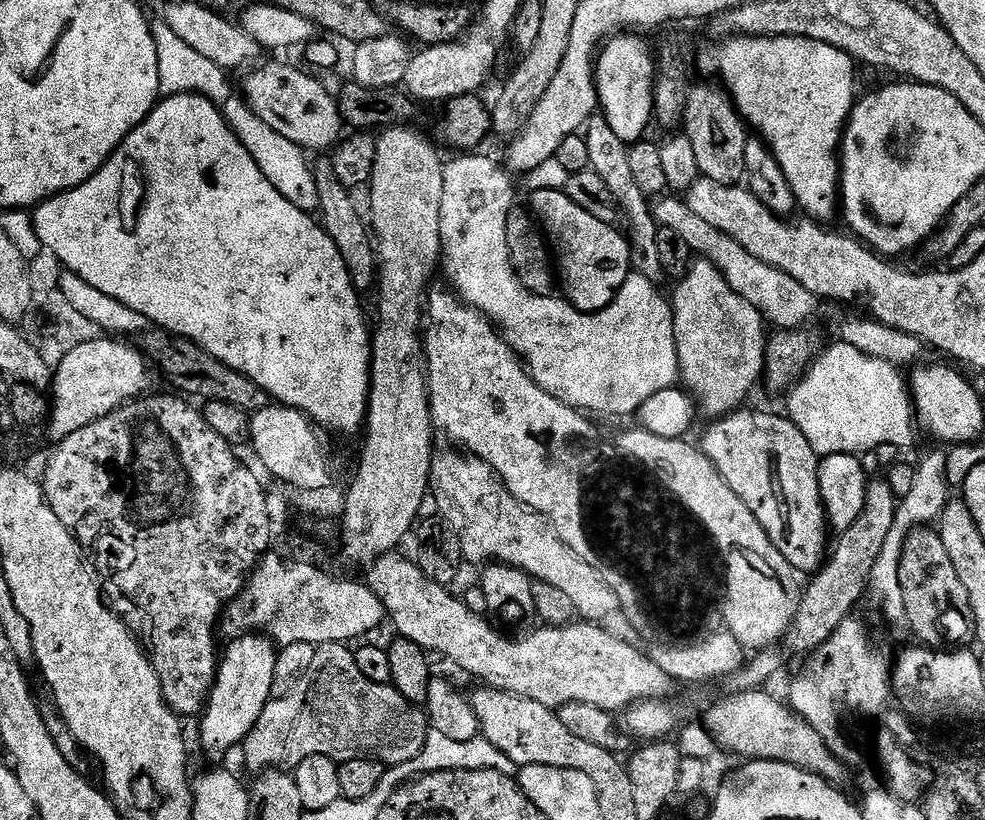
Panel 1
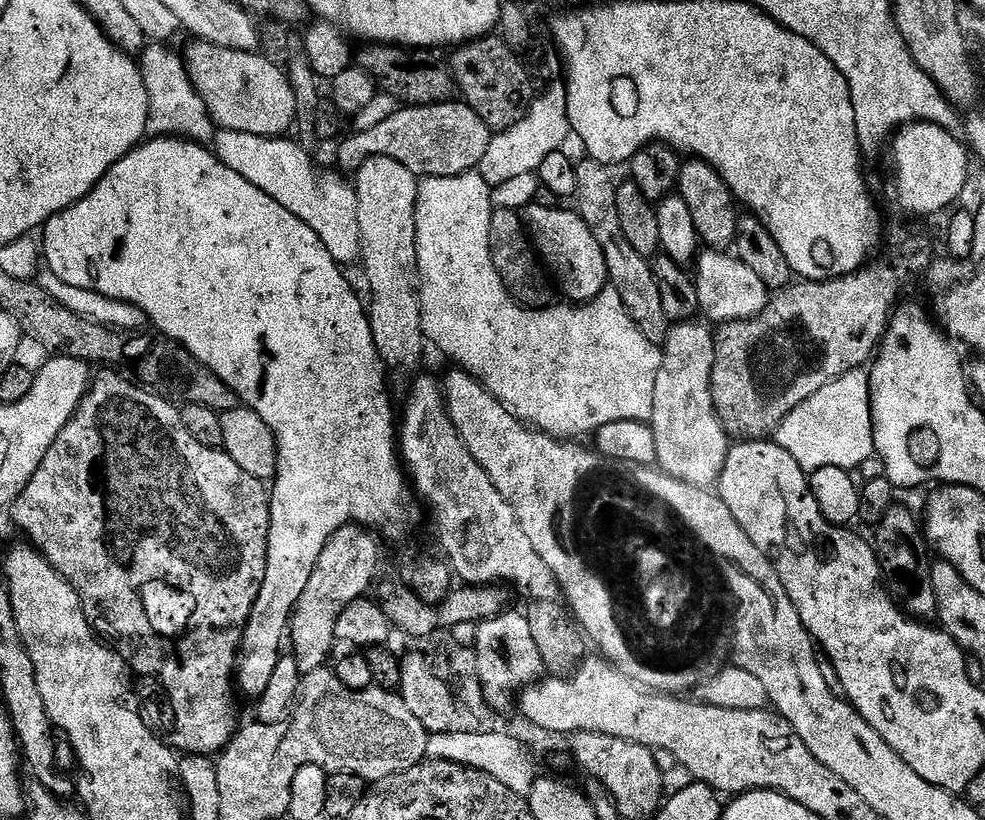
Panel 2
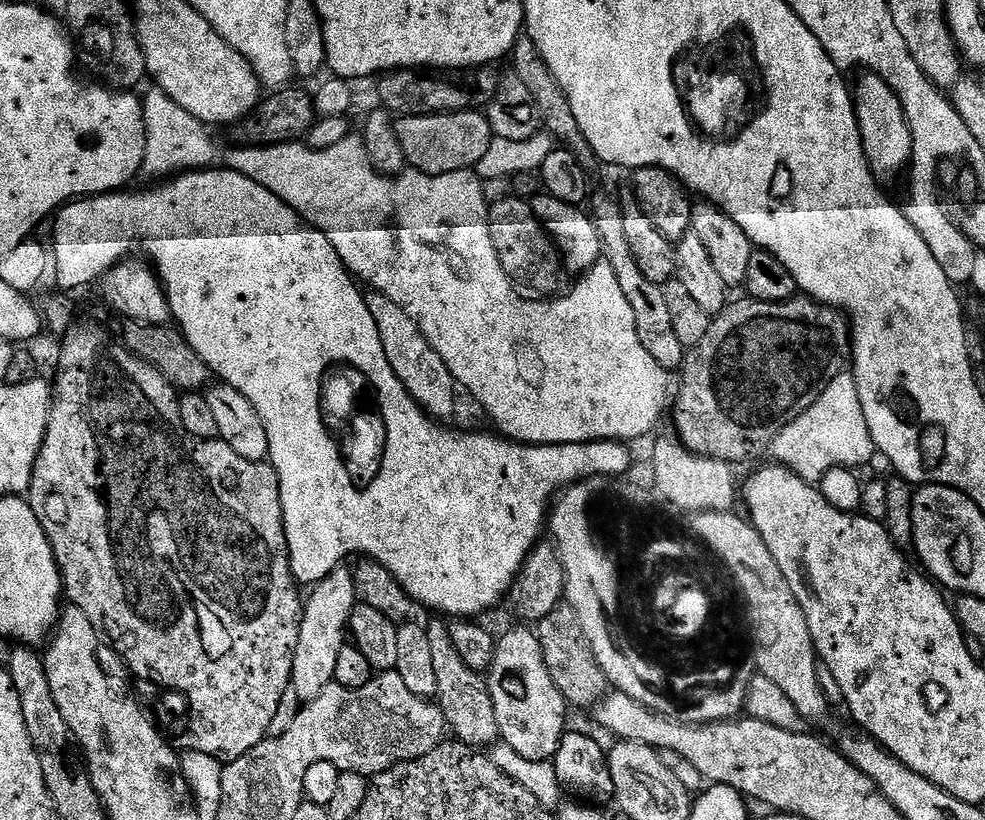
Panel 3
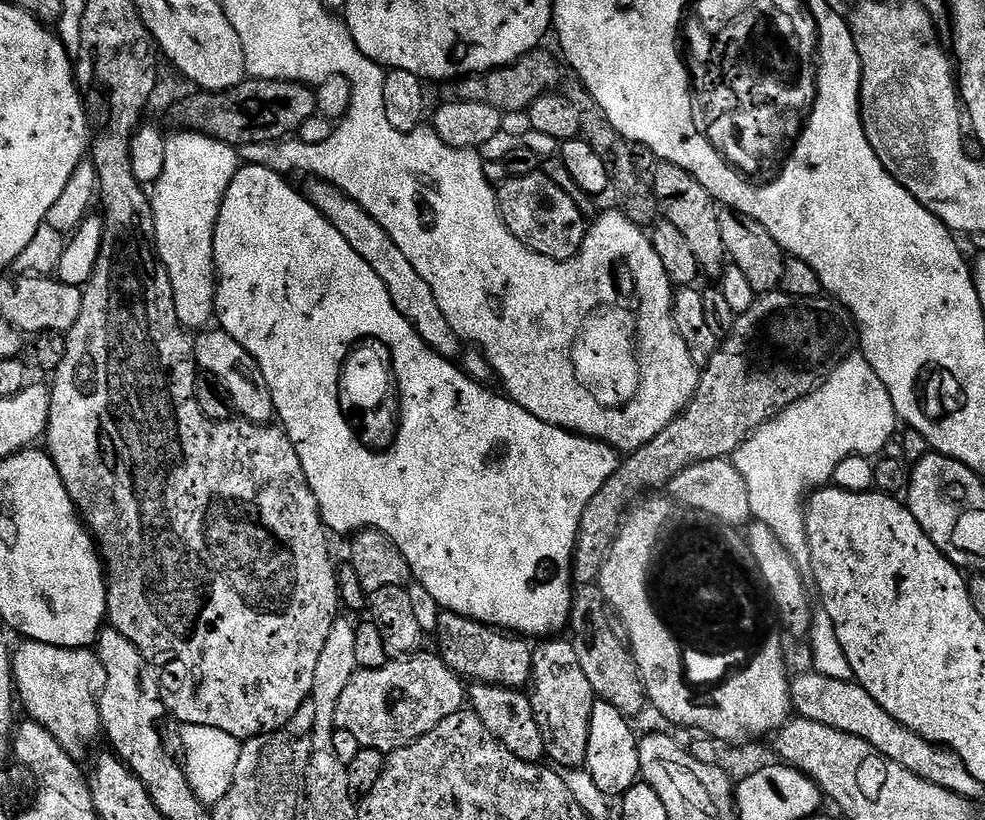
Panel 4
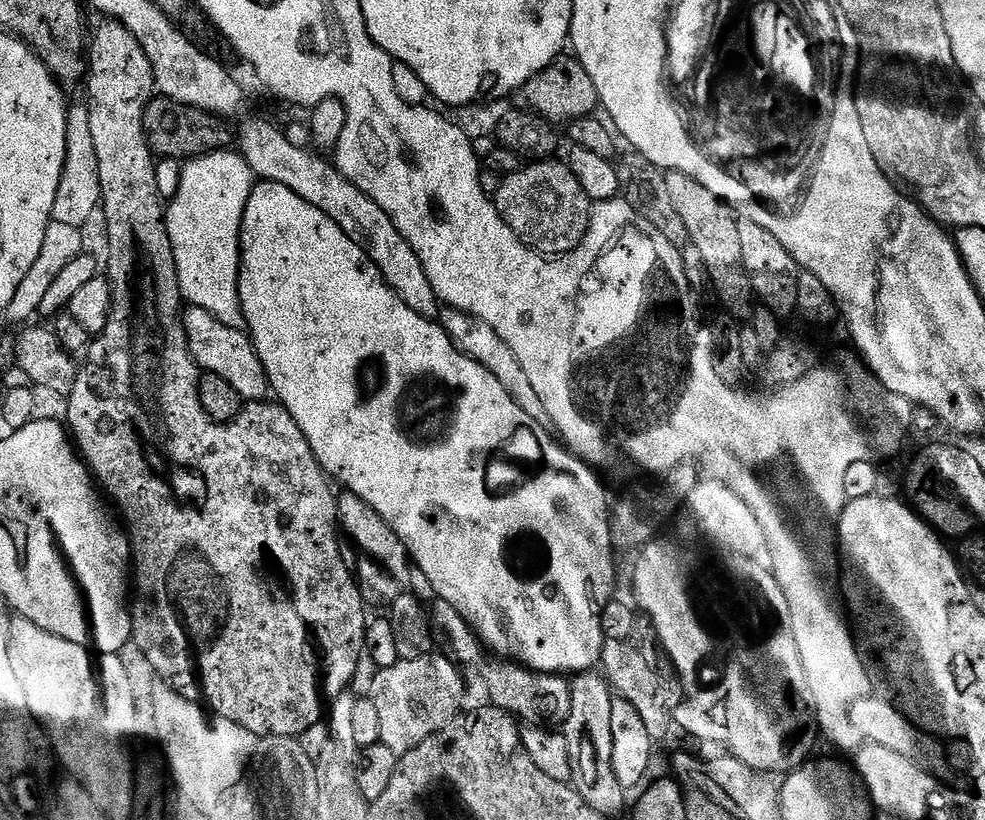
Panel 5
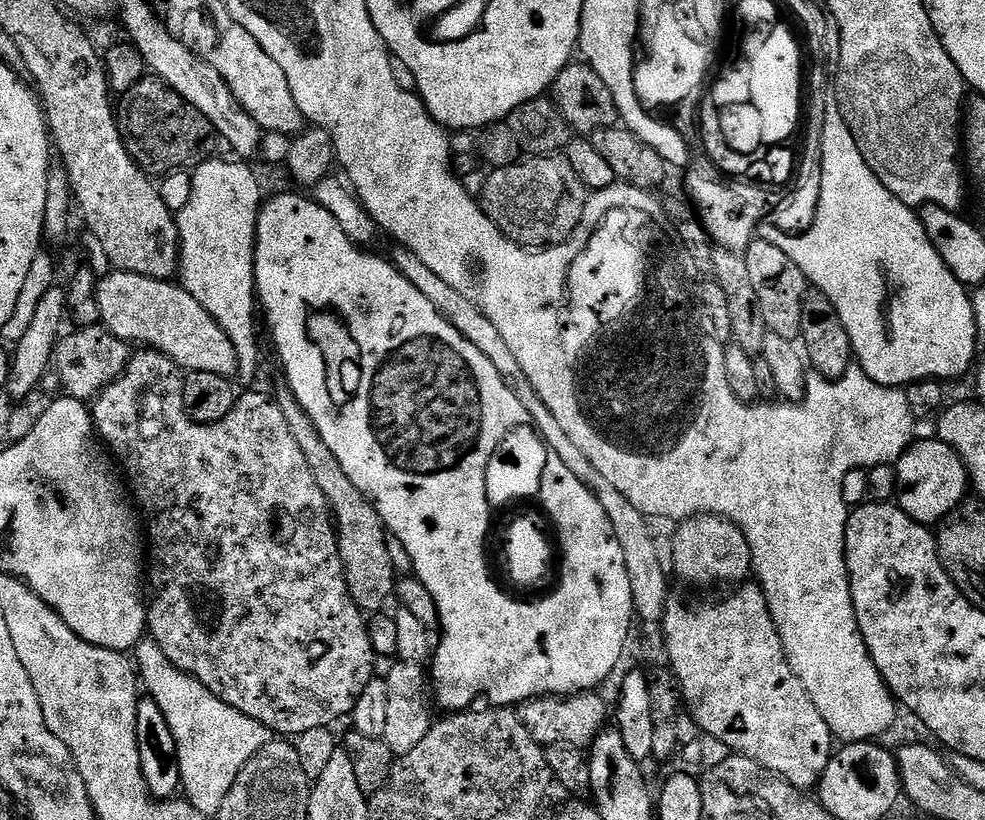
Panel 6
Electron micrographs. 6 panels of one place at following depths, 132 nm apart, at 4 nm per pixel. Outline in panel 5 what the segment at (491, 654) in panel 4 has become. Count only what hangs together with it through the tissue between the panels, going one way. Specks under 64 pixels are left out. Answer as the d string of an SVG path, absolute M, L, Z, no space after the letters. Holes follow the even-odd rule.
M435 599L428 608L429 639L442 656L463 671L476 674L488 686L487 703L500 708L517 721L528 726L556 726L561 723L562 710L570 702L570 684L563 675L550 672L533 672L524 665L507 658L495 658L488 655L487 649L477 639L468 623L457 614L449 603ZM561 708L561 712L560 712Z

